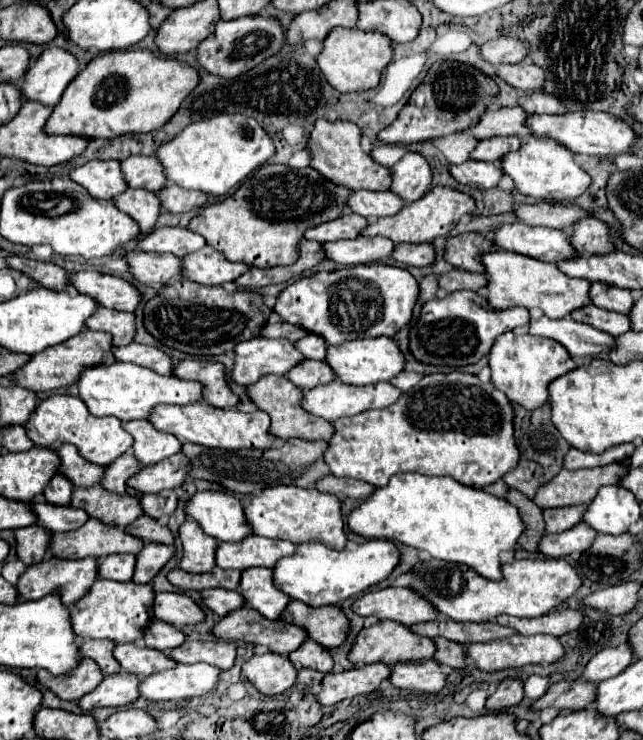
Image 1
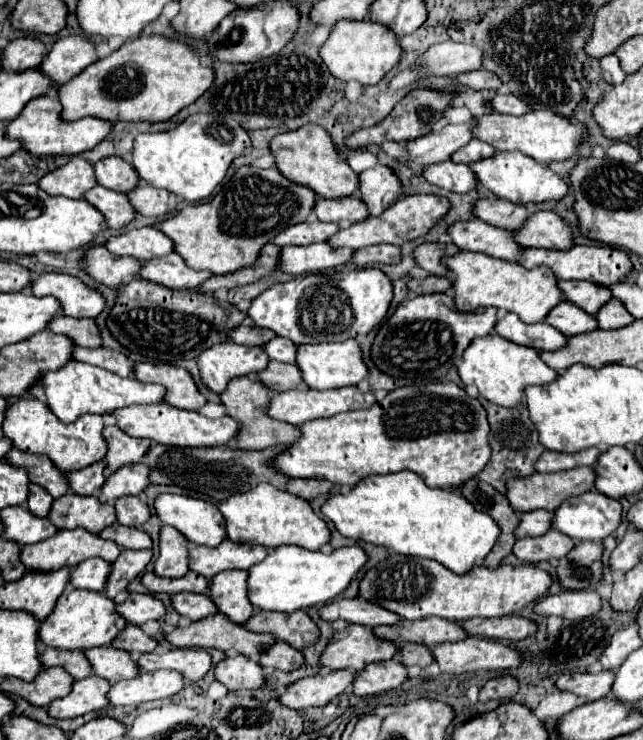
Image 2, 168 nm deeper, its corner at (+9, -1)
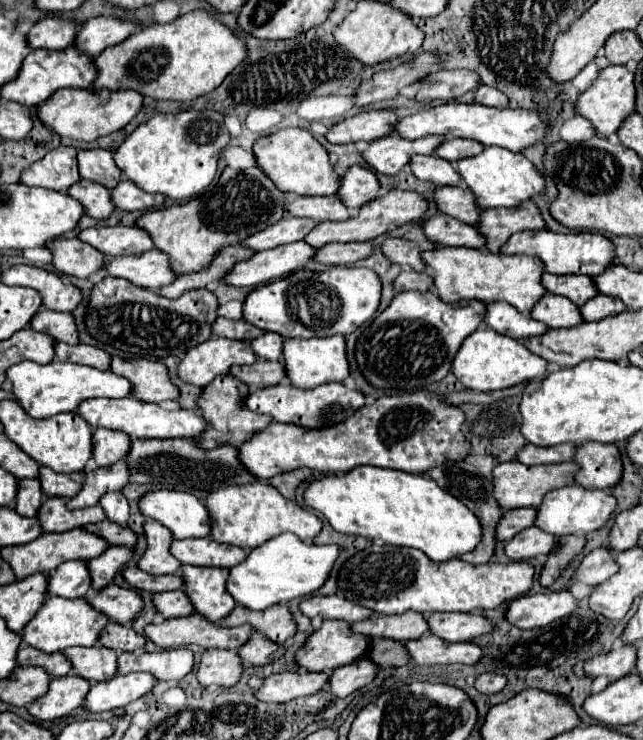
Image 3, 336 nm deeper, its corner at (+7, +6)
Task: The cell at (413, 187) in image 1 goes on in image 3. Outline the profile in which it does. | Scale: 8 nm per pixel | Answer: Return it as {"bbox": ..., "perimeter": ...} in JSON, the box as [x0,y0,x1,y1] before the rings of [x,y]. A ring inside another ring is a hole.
{"bbox":[338,165,380,209],"perimeter":[[[354,165],[342,175],[338,197],[346,203],[348,209],[360,209],[366,201],[374,201],[380,193],[380,183],[368,167]]]}

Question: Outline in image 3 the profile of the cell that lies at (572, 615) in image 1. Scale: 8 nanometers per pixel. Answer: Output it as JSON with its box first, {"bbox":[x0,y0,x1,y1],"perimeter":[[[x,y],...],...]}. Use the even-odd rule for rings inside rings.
{"bbox":[430,613,494,641],"perimeter":[[[430,613],[430,631],[446,641],[472,641],[494,631],[494,623],[480,613]]]}

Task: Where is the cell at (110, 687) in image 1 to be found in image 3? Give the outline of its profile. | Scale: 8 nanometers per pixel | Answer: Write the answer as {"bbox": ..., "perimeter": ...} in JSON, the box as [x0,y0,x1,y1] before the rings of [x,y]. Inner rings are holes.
{"bbox":[28,673,90,721],"perimeter":[[[74,673],[56,677],[50,681],[48,693],[36,699],[28,707],[28,711],[40,721],[66,717],[70,711],[74,711],[86,701],[88,691],[90,691],[90,681],[82,681],[82,677],[74,677]]]}

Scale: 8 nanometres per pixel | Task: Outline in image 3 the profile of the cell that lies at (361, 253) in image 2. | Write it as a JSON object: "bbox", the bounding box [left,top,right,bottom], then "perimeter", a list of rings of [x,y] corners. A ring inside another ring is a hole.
{"bbox":[314,241,372,265],"perimeter":[[[364,241],[364,243],[330,243],[318,249],[314,261],[322,263],[322,265],[352,265],[360,259],[366,259],[368,255],[372,255],[372,243]]]}

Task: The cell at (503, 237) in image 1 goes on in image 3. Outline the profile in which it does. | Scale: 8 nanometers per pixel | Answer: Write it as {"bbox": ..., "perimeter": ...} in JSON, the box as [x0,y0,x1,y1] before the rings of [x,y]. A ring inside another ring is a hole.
{"bbox":[424,213,486,247],"perimeter":[[[444,213],[424,221],[424,233],[430,241],[442,247],[486,247],[486,237],[478,231],[476,225],[466,225],[464,221],[454,221]]]}

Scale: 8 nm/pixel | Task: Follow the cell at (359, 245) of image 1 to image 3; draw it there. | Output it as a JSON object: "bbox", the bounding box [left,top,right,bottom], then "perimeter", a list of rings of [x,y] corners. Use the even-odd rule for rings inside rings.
{"bbox":[222,241,314,287],"perimeter":[[[304,241],[290,245],[278,245],[278,249],[266,249],[252,259],[234,265],[234,269],[222,279],[234,287],[256,287],[272,279],[286,277],[296,269],[302,269],[314,259],[314,247]]]}

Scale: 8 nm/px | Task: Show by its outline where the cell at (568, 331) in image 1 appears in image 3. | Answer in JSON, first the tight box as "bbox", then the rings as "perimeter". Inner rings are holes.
{"bbox":[484,303,550,341],"perimeter":[[[490,303],[486,307],[486,317],[484,323],[494,329],[496,333],[526,341],[530,337],[542,335],[550,331],[548,325],[542,325],[540,321],[534,321],[530,315],[518,313],[510,303]]]}

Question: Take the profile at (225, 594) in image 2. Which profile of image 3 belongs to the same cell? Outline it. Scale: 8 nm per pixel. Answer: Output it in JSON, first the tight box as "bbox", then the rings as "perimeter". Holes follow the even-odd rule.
{"bbox":[184,565,236,621],"perimeter":[[[184,565],[184,581],[186,595],[190,597],[196,613],[206,617],[208,621],[222,621],[232,613],[236,601],[226,593],[226,577],[228,569],[210,569],[210,567],[190,567]]]}

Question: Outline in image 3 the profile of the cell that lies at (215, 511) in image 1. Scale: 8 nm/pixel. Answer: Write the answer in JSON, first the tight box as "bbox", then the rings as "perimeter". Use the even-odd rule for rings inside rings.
{"bbox":[140,489,210,539],"perimeter":[[[168,489],[150,491],[140,499],[140,511],[166,525],[174,539],[210,535],[210,511],[192,493]]]}

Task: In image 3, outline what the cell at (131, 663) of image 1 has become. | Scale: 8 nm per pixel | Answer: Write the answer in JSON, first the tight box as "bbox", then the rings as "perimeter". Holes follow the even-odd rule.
{"bbox":[64,645,118,681],"perimeter":[[[102,645],[64,649],[74,671],[88,681],[108,681],[118,673],[118,655]]]}

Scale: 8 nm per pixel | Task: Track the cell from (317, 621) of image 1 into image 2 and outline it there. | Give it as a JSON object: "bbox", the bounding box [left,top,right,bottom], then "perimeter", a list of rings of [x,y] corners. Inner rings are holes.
{"bbox":[242,610,320,650],"perimeter":[[[256,610],[242,626],[250,632],[272,634],[276,640],[282,640],[296,650],[312,646],[320,636],[320,630],[304,610],[296,610],[292,614]]]}

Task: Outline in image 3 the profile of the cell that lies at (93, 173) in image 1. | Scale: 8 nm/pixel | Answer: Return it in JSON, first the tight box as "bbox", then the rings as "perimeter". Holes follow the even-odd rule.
{"bbox":[20,147,80,193],"perimeter":[[[74,147],[52,149],[46,157],[32,163],[26,173],[22,173],[20,181],[26,185],[46,187],[64,193],[80,179],[76,155],[78,151]]]}

